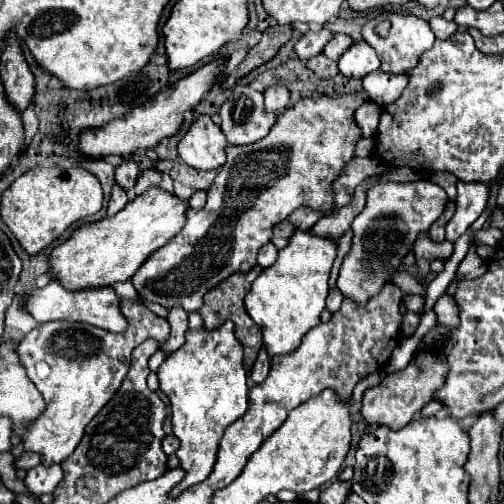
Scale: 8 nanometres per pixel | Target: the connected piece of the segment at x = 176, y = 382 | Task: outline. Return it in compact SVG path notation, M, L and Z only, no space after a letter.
M228 320L216 330L188 330L184 346L160 364L158 380L160 390L170 400L172 432L180 440L176 456L186 472L184 480L168 494L174 498L212 472L224 430L248 410L248 378L242 364L242 346L234 336L234 324Z

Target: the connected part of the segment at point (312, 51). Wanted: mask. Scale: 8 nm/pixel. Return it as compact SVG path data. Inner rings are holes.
M320 28L320 30L308 30L294 46L296 54L300 60L308 60L310 56L316 56L324 50L324 46L330 42L332 32L328 28Z

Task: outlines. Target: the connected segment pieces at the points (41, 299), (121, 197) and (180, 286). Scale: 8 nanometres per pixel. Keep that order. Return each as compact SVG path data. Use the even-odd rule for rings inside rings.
M50 280L48 286L36 288L32 296L24 300L24 308L40 322L50 322L50 320L76 320L76 322L86 322L92 326L98 326L108 332L124 332L128 320L124 320L124 314L120 312L120 298L116 296L114 288L92 288L92 290L80 290L80 292L70 292L62 288L56 280Z
M114 184L114 188L112 188L112 198L110 198L110 204L108 204L108 216L112 216L112 212L122 210L126 204L128 204L128 194L126 194L126 190L120 188L118 184Z
M364 90L338 96L302 98L276 118L276 124L266 138L248 146L228 146L228 162L218 170L208 190L208 200L204 208L188 208L184 228L164 248L156 250L132 276L132 284L138 294L148 302L156 302L166 308L182 306L186 312L194 312L204 304L204 294L210 288L214 288L234 272L250 272L256 266L258 250L272 238L274 226L286 220L294 210L308 206L326 216L332 214L332 184L340 178L344 166L354 158L356 142L362 138L362 130L354 120L354 112L360 104L368 100L370 98Z

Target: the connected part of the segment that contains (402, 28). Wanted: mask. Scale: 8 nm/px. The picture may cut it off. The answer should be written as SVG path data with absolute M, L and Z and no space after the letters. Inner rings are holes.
M384 14L384 16L378 16L374 20L368 20L366 26L362 28L362 36L378 52L378 58L382 62L380 70L382 72L390 72L390 74L404 74L404 72L408 72L412 66L418 64L422 52L432 48L434 40L436 40L434 32L432 32L432 28L430 28L430 24L426 20L422 20L418 16L402 16L402 14ZM384 20L390 22L390 30L384 36L380 36L376 32L376 26L380 22L384 22Z

